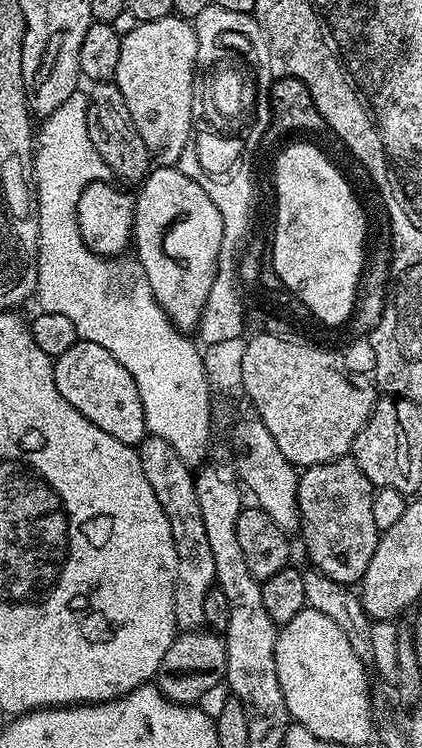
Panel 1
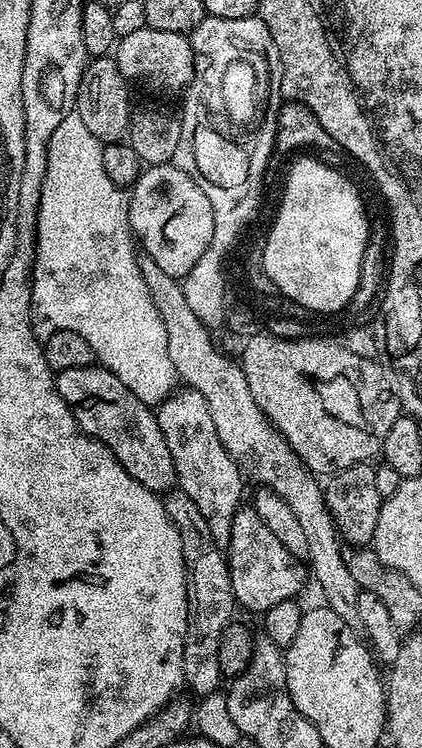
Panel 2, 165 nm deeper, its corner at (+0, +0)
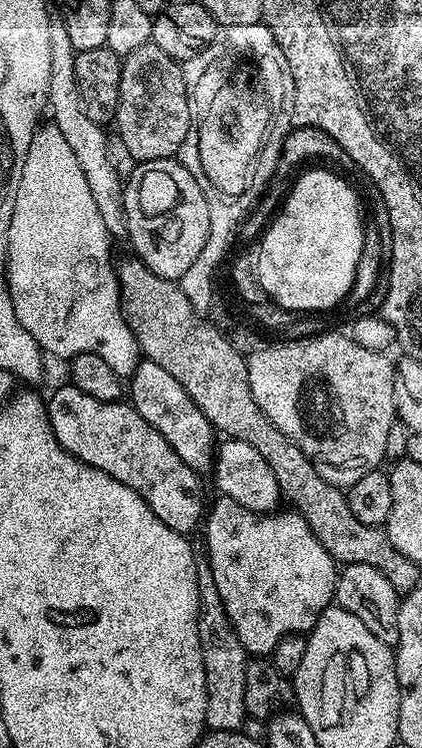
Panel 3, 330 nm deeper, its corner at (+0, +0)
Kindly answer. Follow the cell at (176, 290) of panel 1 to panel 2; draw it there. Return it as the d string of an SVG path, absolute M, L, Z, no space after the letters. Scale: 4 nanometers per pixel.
M171 162L166 164L153 164L145 167L143 170L145 172L137 178L136 185L133 186L132 192L130 191L128 221L132 224L135 239L142 249L143 255L154 258L154 262L158 262L159 268L166 270L166 274L182 278L186 274L190 274L190 270L194 270L194 262L198 262L198 258L202 258L202 254L206 254L206 246L210 246L210 238L214 238L214 210L210 206L210 198L206 198L206 194L202 194L202 186L198 186L198 182L194 182L194 178L190 178L190 174L178 170L176 165Z

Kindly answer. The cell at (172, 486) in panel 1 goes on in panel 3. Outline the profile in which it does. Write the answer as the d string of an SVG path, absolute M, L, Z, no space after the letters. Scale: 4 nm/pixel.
M207 562L197 563L196 581L200 595L198 634L208 691L204 727L214 732L235 732L245 727L244 720L246 721L248 716L244 699L246 698L246 670L250 663L250 656L245 652L238 634L232 629L226 610L220 605L218 588L214 586L214 576Z

